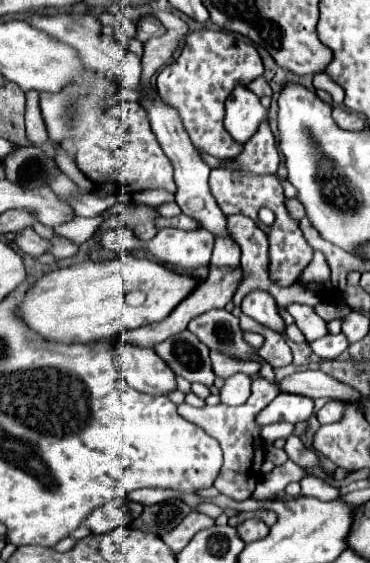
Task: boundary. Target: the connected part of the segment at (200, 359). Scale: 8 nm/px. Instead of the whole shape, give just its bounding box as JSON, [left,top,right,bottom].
[154,330,214,386]

